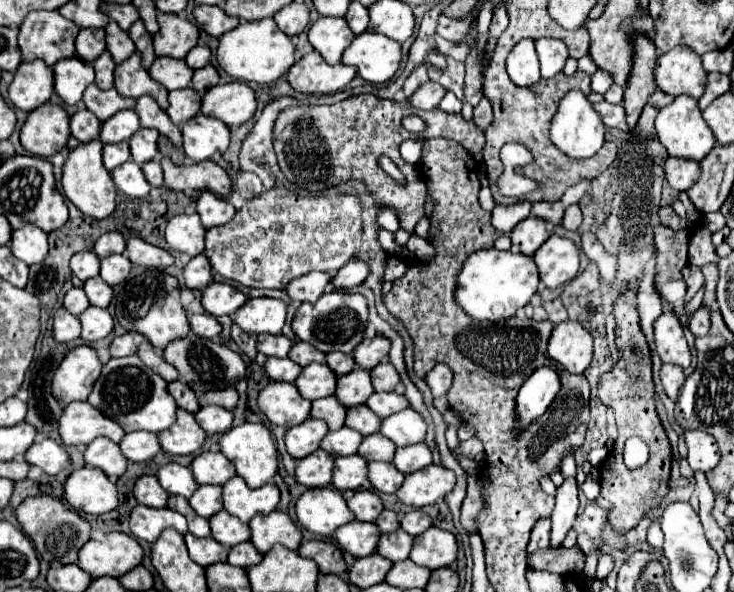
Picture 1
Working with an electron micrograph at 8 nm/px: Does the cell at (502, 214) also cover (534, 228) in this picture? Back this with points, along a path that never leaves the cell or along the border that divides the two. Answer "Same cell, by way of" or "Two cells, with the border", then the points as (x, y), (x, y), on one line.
Two cells, with the border (509, 235), (510, 232), (515, 228), (515, 225), (517, 223), (520, 223), (521, 221), (523, 221), (523, 219), (526, 219), (527, 217), (531, 216)

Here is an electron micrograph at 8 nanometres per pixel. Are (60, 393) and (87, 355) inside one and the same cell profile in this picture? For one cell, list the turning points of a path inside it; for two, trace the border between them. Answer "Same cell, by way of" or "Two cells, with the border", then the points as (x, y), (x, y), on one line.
Same cell, by way of (72, 372)

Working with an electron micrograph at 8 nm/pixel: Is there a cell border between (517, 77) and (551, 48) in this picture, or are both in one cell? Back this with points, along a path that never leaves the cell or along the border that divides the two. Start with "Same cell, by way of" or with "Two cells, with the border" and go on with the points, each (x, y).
Two cells, with the border (535, 40), (535, 47), (540, 61), (540, 72), (542, 78)

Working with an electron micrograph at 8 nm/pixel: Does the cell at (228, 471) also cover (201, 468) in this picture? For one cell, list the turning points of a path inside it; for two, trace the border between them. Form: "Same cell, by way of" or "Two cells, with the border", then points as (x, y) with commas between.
Same cell, by way of (215, 472)

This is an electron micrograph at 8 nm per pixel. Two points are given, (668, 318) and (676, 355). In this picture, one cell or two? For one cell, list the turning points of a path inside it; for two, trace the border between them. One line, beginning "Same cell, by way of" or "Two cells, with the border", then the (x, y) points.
Same cell, by way of (666, 336)

